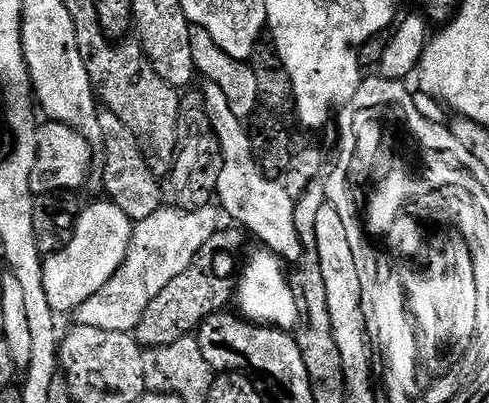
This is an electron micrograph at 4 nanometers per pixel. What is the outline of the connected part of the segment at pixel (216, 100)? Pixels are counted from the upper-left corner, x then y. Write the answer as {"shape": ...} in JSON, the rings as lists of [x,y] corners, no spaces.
{"shape":[[[204,81],[202,85],[203,103],[215,129],[221,152],[221,176],[217,176],[215,193],[222,213],[226,217],[228,214],[233,221],[240,222],[259,241],[256,243],[262,249],[270,250],[284,263],[298,263],[303,256],[303,245],[297,236],[295,224],[296,199],[291,198],[289,192],[285,192],[282,181],[263,173],[256,155],[255,158],[251,155],[252,135],[244,119],[233,115],[229,101],[221,92],[221,88],[209,81]]]}

